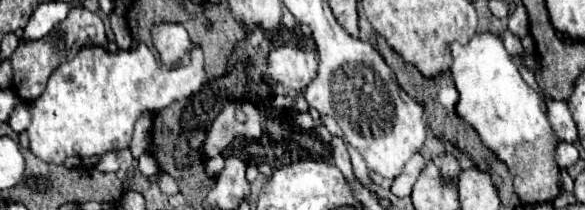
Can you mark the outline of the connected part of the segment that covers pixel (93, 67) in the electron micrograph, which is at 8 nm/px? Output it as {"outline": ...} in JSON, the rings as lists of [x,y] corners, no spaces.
{"outline":[[[144,43],[116,55],[100,47],[86,47],[50,75],[46,91],[30,105],[32,121],[26,129],[30,151],[54,165],[62,165],[68,157],[120,151],[130,145],[134,121],[142,111],[160,113],[170,103],[198,93],[206,83],[208,75],[200,55],[186,65],[166,67]]]}

